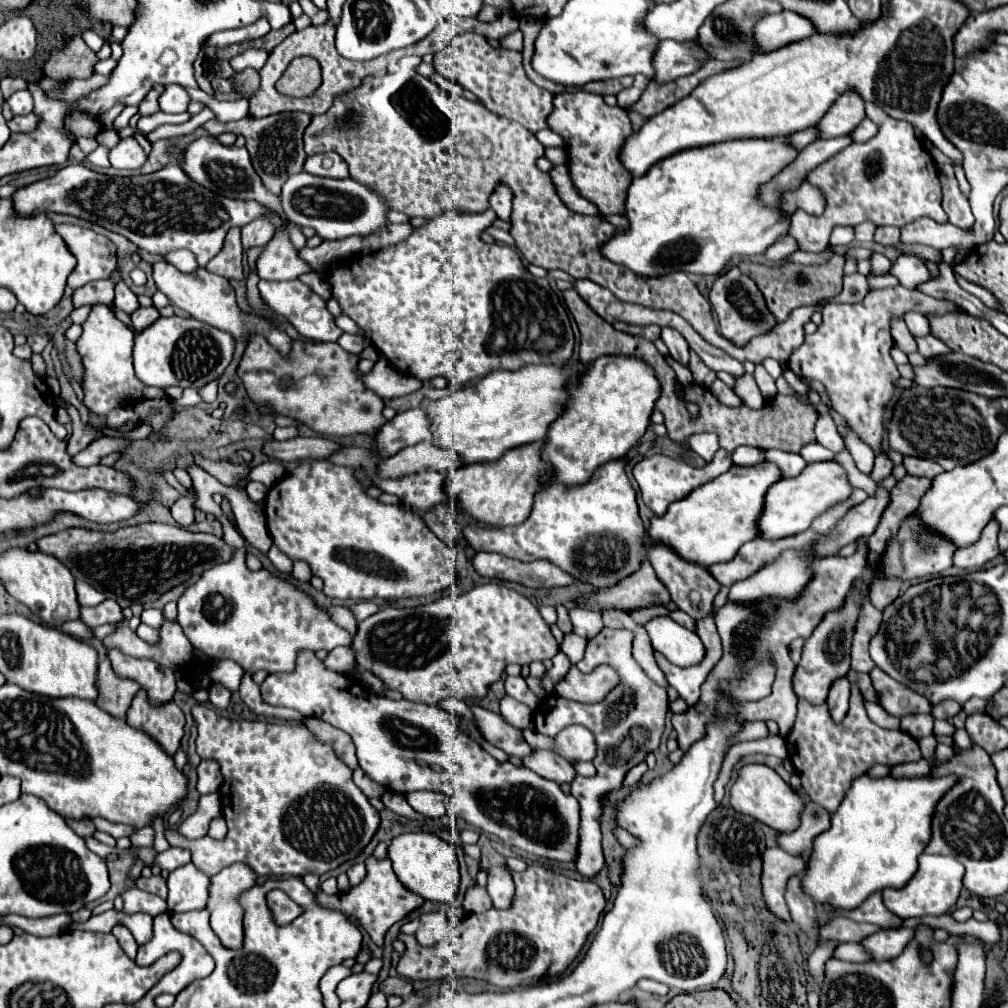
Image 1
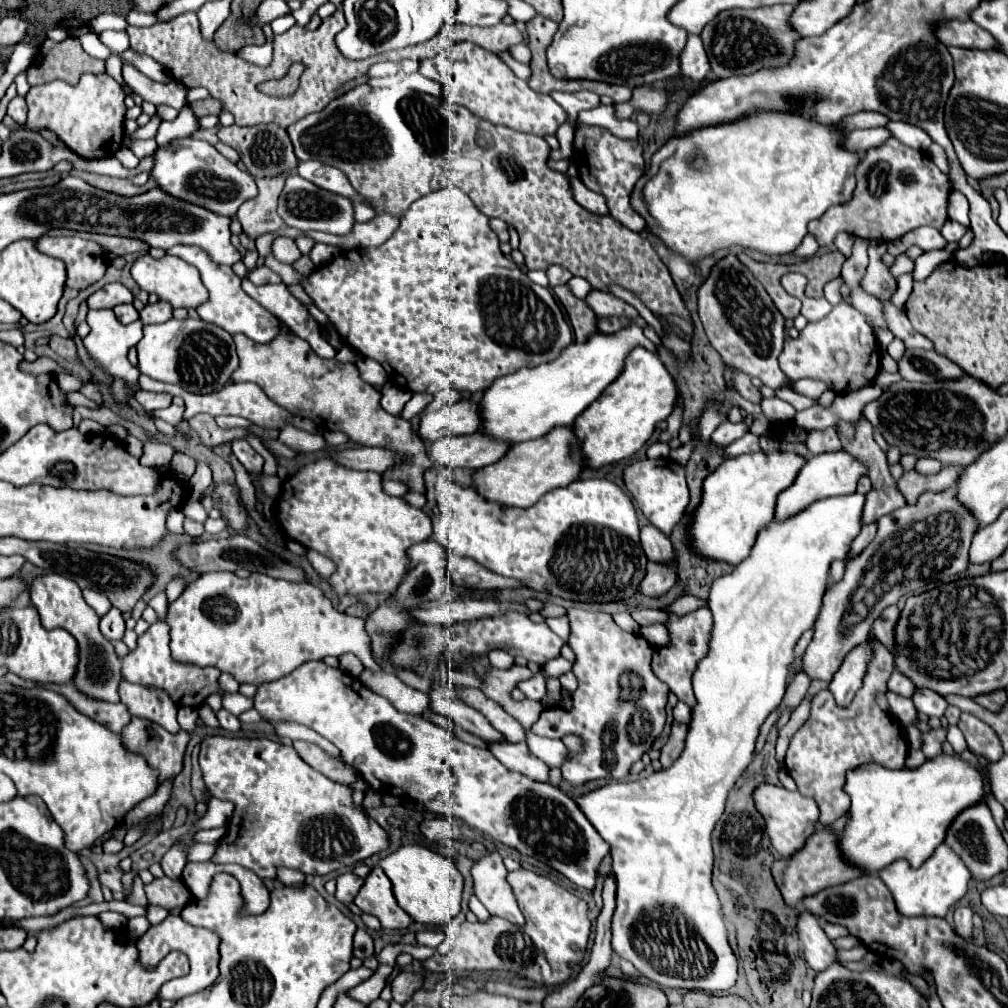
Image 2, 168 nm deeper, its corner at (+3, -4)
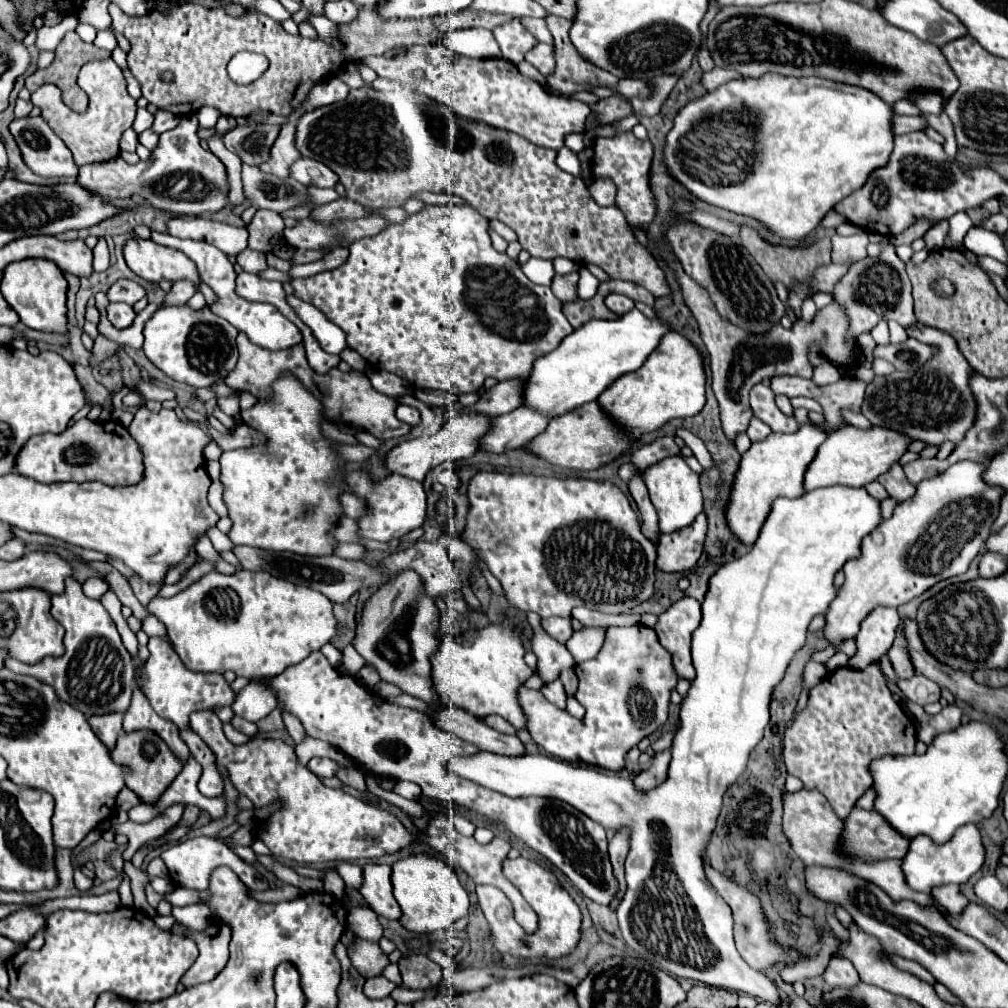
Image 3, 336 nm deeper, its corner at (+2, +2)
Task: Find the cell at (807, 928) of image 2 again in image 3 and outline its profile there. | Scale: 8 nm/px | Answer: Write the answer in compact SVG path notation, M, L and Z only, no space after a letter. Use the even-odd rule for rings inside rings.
M833 954L827 968L825 968L825 972L823 972L823 978L831 988L833 986L849 988L849 986L857 984L859 974L857 974L857 970L853 968L853 964L849 960L845 960L841 954Z

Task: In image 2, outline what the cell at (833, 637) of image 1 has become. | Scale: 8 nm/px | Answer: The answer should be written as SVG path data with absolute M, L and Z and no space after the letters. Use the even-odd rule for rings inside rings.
M956 488L920 494L916 504L906 504L880 518L876 538L846 562L840 582L828 584L814 638L804 652L802 668L808 676L812 680L830 680L844 656L868 638L872 622L880 618L882 610L896 604L902 594L966 572L970 564L968 550L976 532L976 520L956 502Z

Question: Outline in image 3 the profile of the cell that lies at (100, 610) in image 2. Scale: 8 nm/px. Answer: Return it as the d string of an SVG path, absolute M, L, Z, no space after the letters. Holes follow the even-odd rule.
M87 578L85 584L83 584L83 592L87 598L93 598L93 600L101 600L101 596L109 590L107 582L101 580L101 578Z

